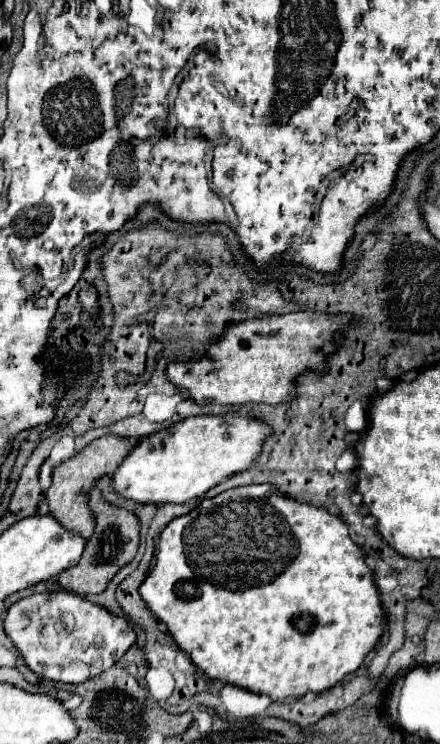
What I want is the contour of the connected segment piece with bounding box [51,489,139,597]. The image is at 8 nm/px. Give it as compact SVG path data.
M93 489L89 493L89 509L95 515L95 531L85 545L81 561L75 567L65 569L59 575L51 577L51 581L57 583L61 589L81 595L81 597L97 595L97 593L105 591L107 583L115 577L115 573L123 565L127 565L139 549L139 521L131 511L117 509L117 507L105 503L99 489Z

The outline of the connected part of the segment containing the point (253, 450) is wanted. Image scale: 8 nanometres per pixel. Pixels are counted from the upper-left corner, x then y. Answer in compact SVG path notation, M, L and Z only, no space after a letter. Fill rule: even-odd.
M239 413L187 417L135 445L111 475L111 487L119 497L137 503L187 503L203 497L225 477L249 469L267 435L271 429L265 423Z

